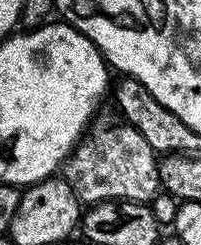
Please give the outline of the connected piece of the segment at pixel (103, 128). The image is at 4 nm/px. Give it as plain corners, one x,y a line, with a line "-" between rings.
98,116
91,121
87,131
82,135
74,151
64,163
64,177
66,183
76,192
78,201
83,204
93,204
96,202
144,202
152,203
154,198
160,193
160,183
158,180
159,155
154,153
152,144
136,132
136,128
125,120
113,122
110,118

